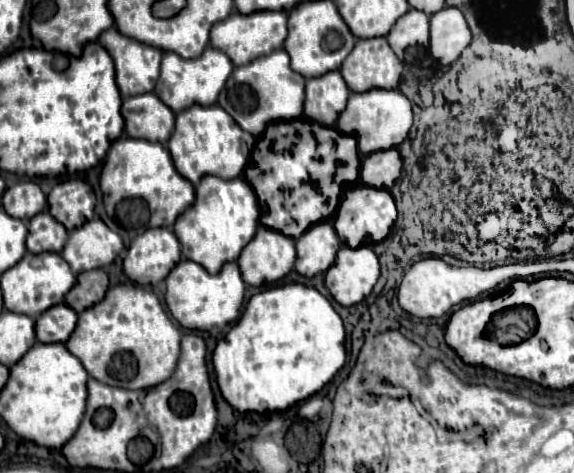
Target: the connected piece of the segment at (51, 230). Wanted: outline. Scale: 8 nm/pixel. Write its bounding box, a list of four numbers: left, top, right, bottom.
[26,212,66,254]

